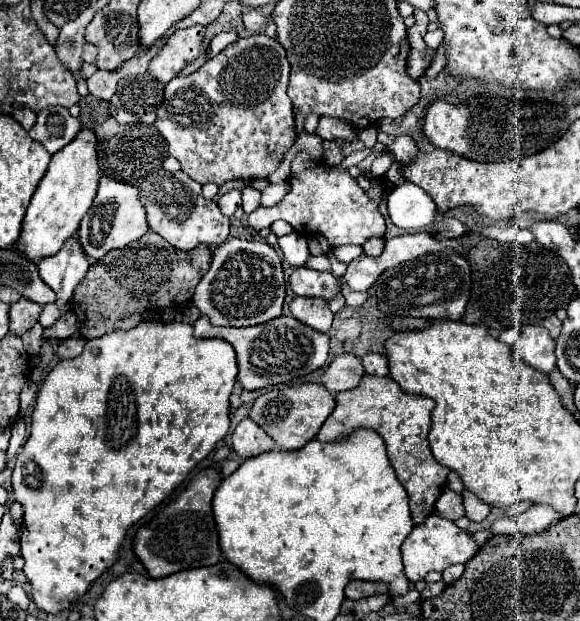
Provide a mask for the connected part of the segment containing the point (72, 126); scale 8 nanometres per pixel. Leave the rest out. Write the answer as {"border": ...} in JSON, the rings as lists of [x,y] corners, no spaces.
{"border":[[[50,106],[38,112],[36,124],[28,134],[32,140],[44,144],[44,148],[50,154],[54,154],[68,142],[72,142],[80,128],[82,124],[78,122],[78,118],[70,116],[70,112],[64,106]]]}

